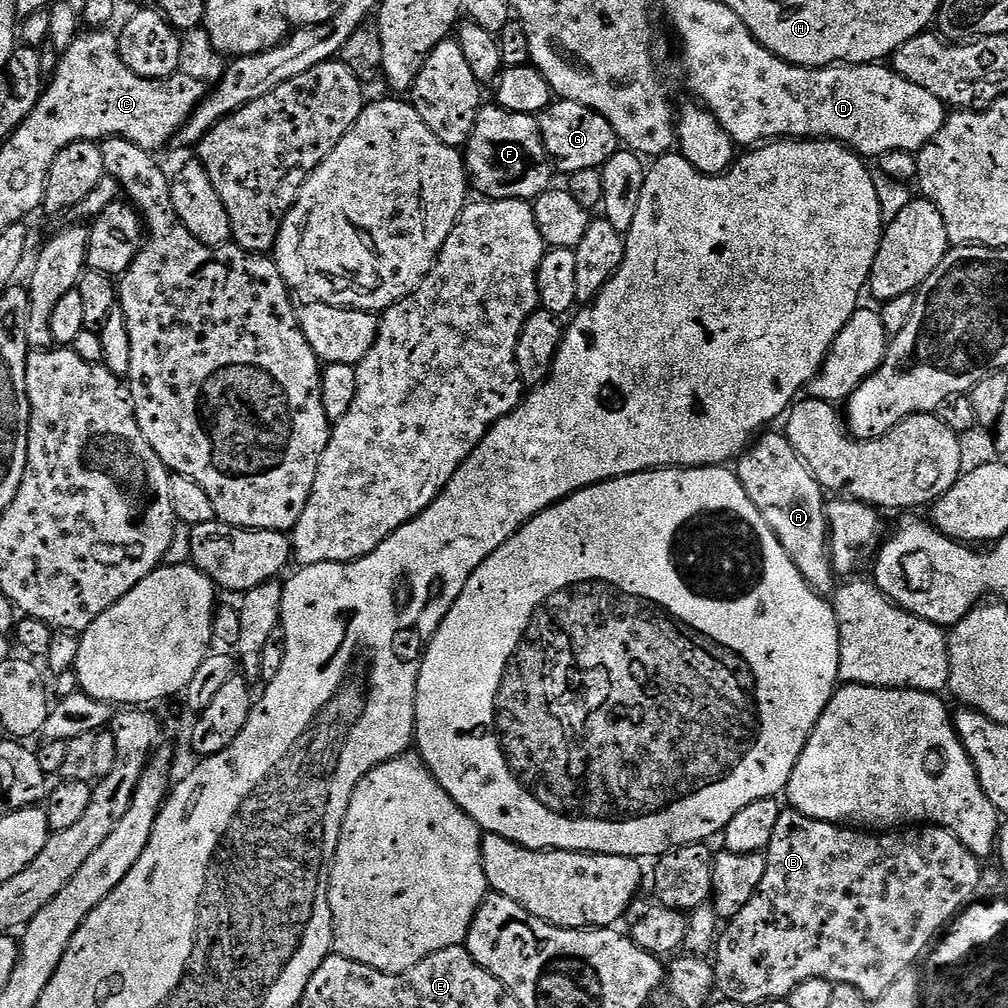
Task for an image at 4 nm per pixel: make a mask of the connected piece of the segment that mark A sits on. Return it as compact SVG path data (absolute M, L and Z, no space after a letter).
M776 430L765 431L735 461L736 477L742 482L742 490L746 490L750 502L758 506L758 514L766 518L766 526L770 526L778 542L782 542L782 550L790 554L790 562L798 566L802 578L806 578L814 591L831 593L837 587L838 577L832 568L832 555L828 552L826 493L794 446L790 446L787 435L780 433L779 436L772 431Z

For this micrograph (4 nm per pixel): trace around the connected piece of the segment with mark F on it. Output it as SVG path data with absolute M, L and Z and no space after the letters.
M495 103L480 109L474 130L462 149L468 183L473 193L489 200L527 200L535 202L553 187L554 165L548 155L536 116L512 112Z

